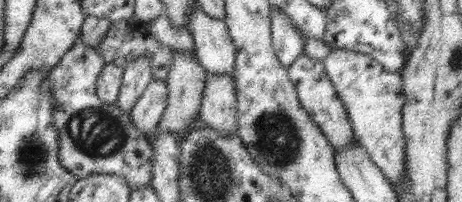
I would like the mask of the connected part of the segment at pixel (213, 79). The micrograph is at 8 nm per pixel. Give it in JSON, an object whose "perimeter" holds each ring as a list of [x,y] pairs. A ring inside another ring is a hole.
{"perimeter":[[[207,74],[198,120],[207,128],[234,135],[237,131],[236,85],[227,74]]]}

